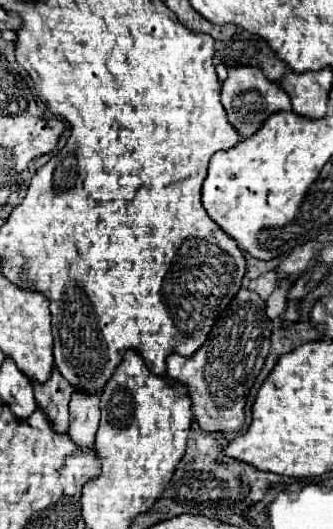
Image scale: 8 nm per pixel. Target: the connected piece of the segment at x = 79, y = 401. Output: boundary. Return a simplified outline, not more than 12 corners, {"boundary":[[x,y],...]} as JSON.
{"boundary":[[72,392],[68,434],[94,446],[100,422],[98,396]]}

